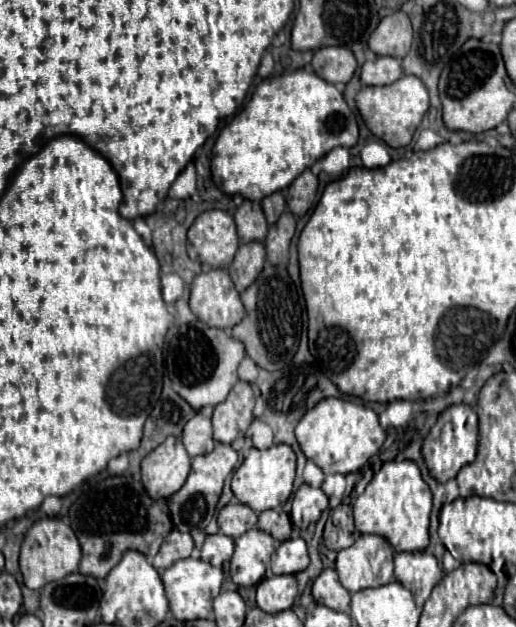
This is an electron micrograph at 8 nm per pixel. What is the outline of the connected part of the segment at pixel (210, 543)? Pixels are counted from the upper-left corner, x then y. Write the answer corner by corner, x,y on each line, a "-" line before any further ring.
225,533
207,535
203,549
201,549
201,559
209,561
211,565
221,567
225,561
229,561
233,557
233,549
235,549
235,543
229,535
225,535

